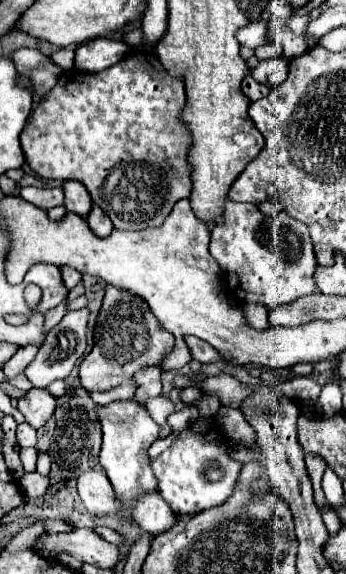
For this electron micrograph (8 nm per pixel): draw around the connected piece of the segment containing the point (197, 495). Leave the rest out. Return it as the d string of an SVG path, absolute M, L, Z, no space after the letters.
M189 424L185 430L181 430L175 436L173 444L157 460L153 460L151 466L153 466L153 474L157 476L159 494L163 494L165 502L179 516L193 516L197 512L221 506L233 494L239 472L243 468L241 462L229 456L225 444L217 440L209 440L207 434L199 432L197 424Z

